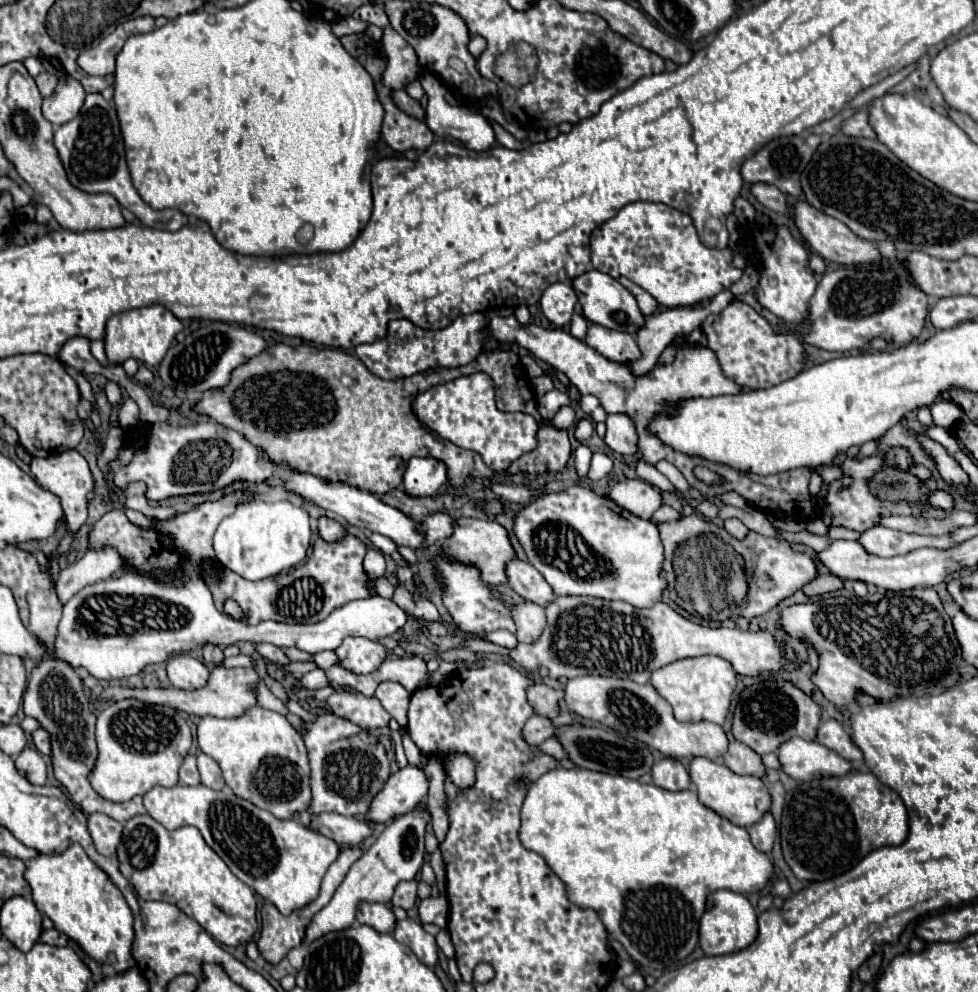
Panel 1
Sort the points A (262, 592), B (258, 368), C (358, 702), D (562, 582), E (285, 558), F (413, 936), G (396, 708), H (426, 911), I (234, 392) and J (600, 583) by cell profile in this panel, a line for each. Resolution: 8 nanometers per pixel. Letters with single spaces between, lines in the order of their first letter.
A
B I
C
D J
E
F
G
H

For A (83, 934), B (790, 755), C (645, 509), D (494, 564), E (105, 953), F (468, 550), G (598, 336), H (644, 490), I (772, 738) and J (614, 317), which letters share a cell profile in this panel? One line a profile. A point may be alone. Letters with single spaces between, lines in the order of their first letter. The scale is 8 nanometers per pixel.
A E
B
C H
D F
G
I
J

